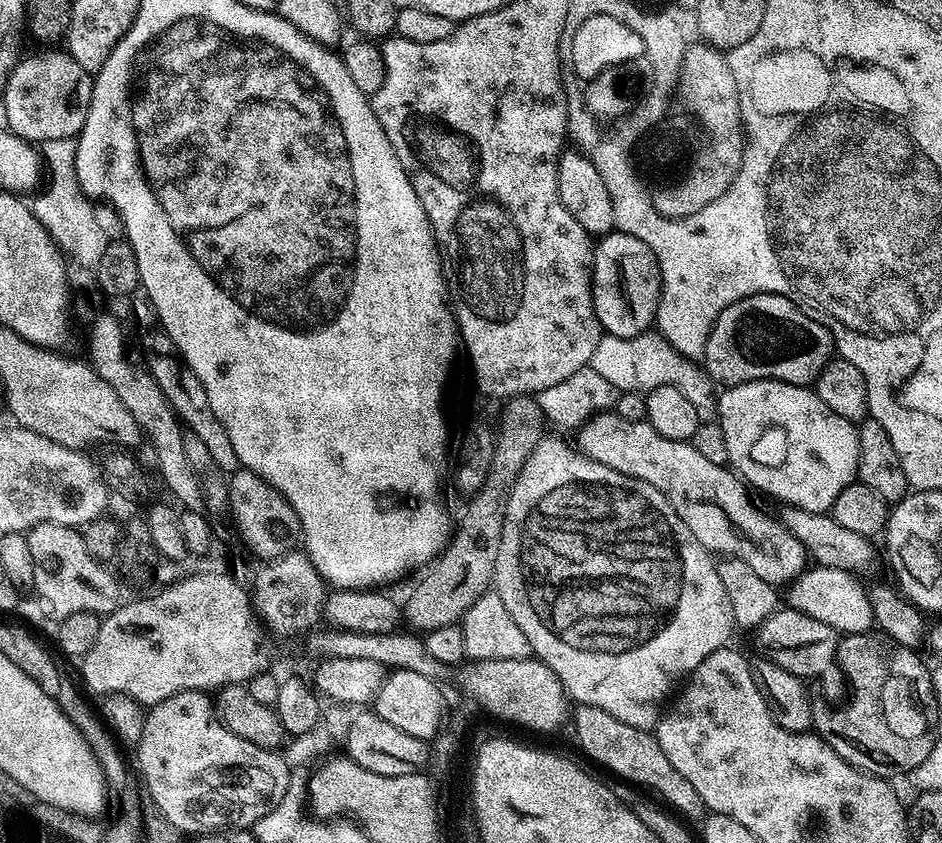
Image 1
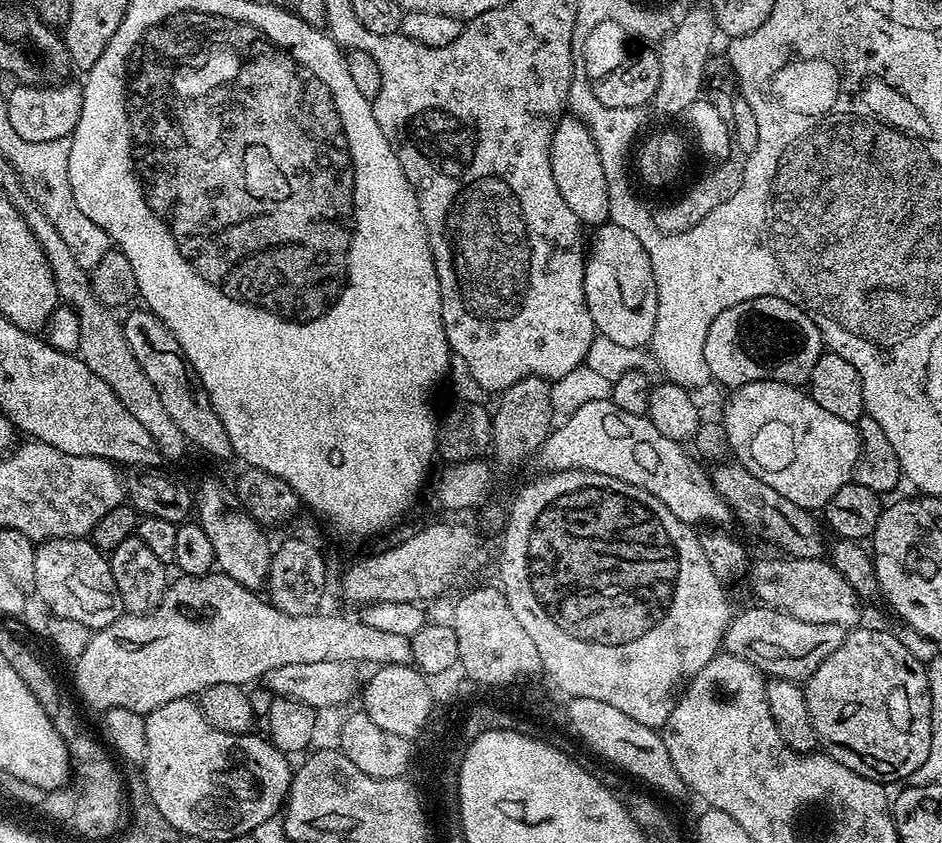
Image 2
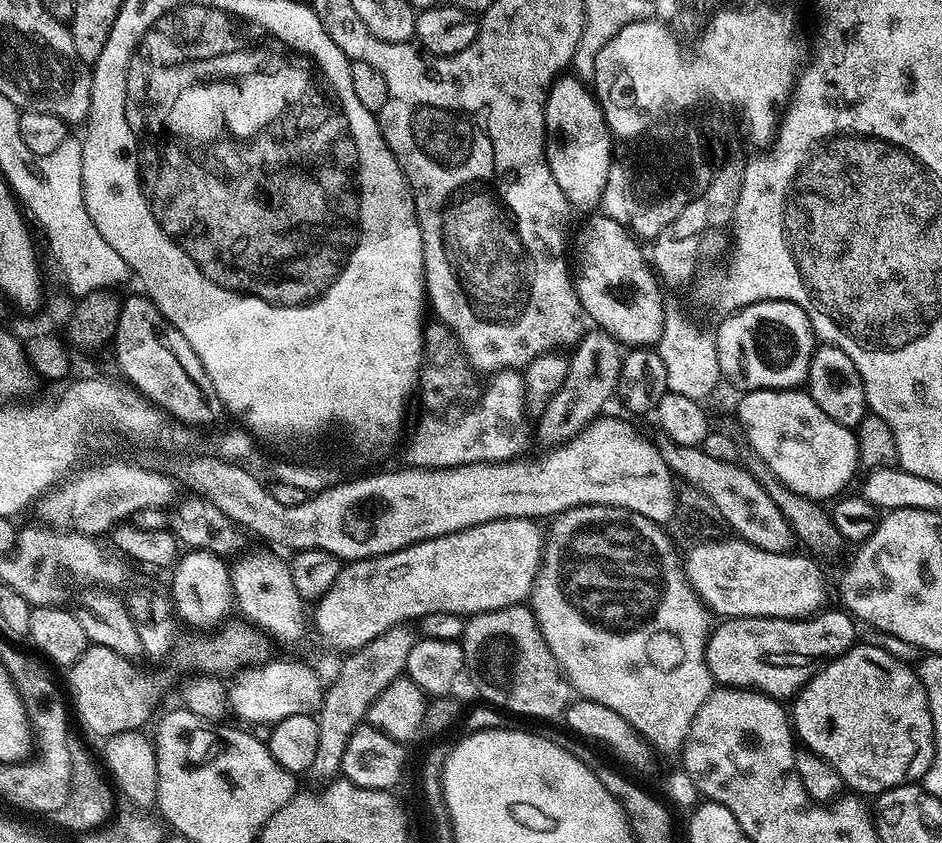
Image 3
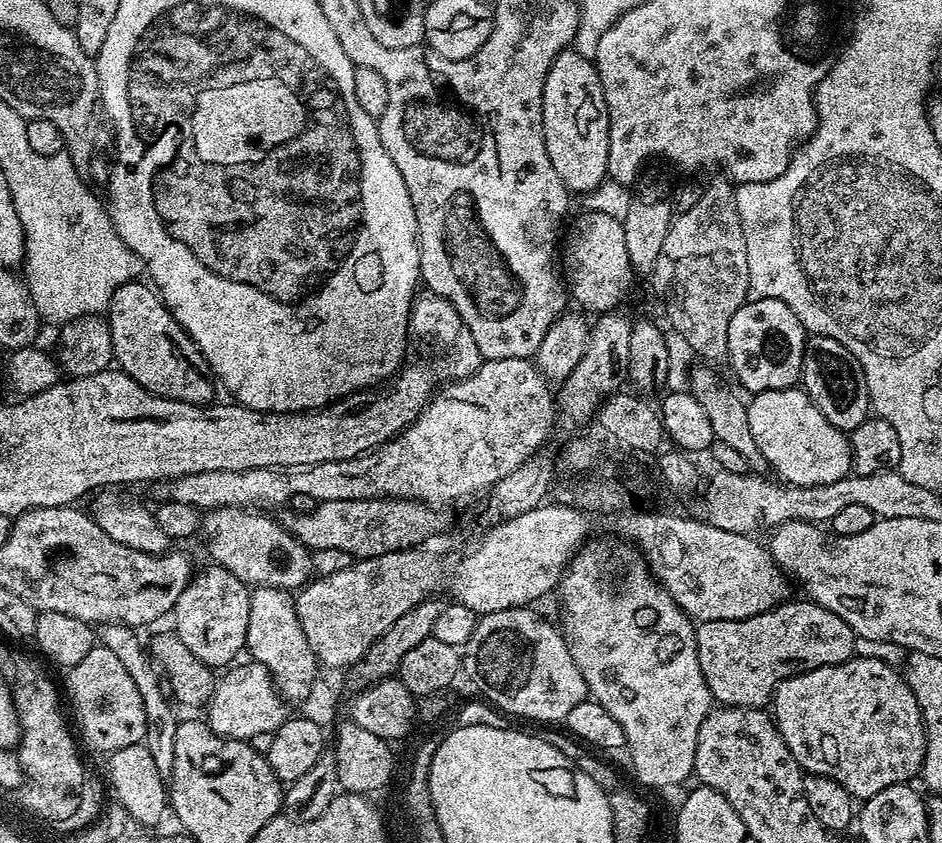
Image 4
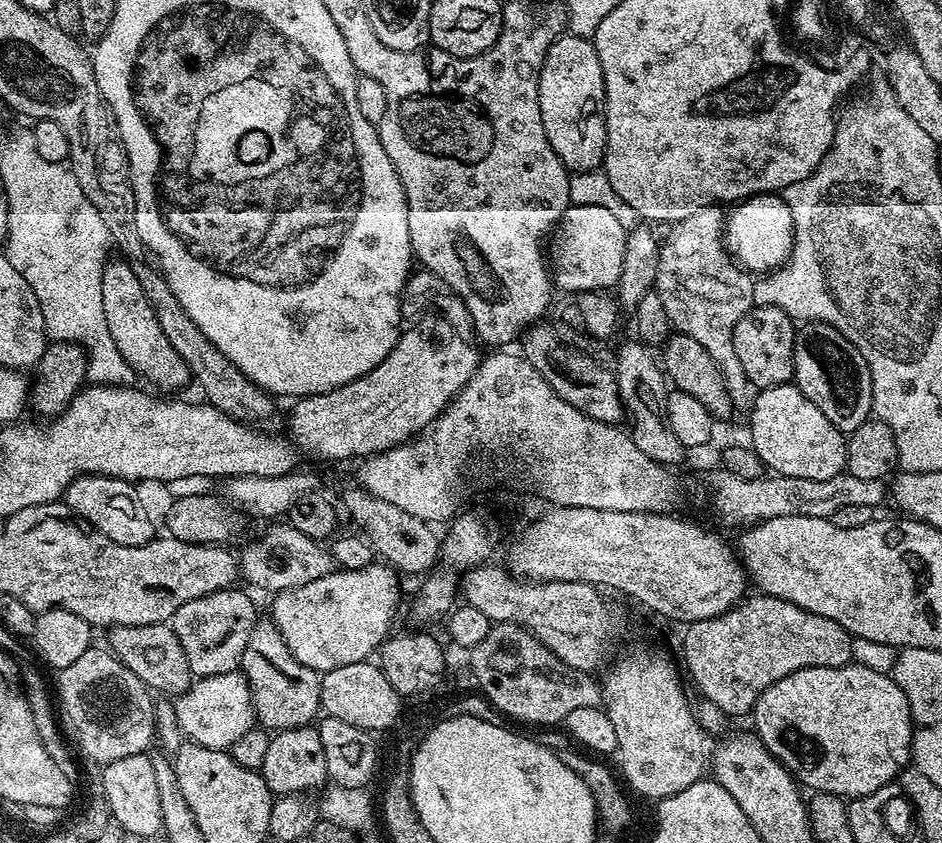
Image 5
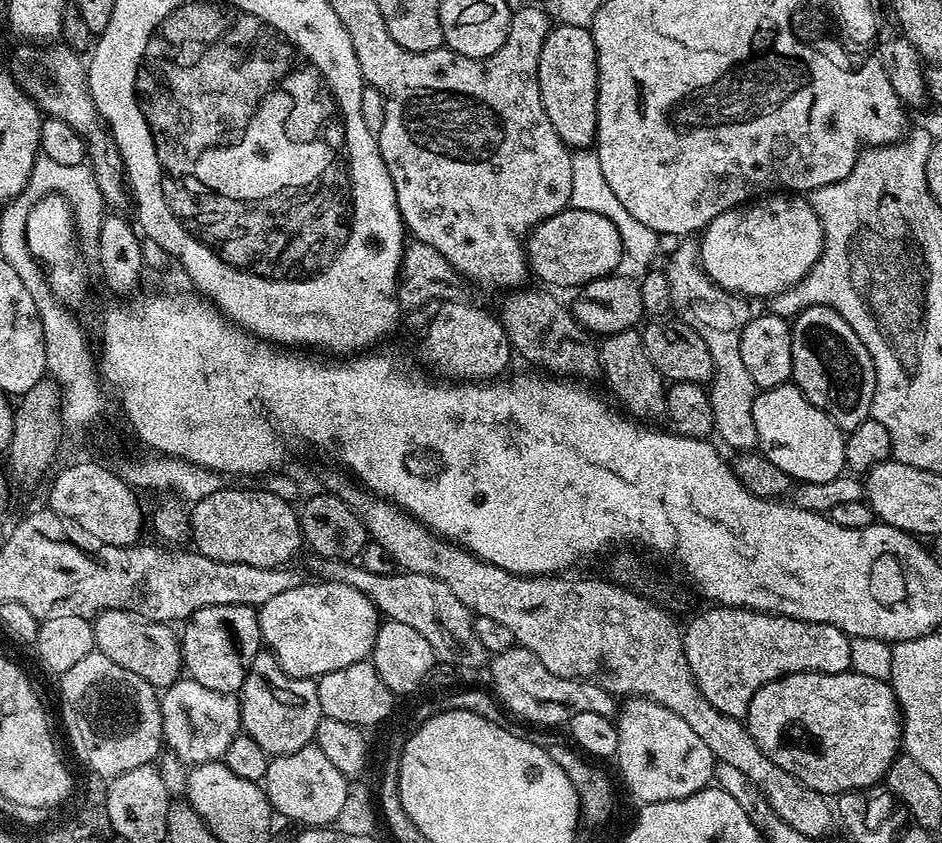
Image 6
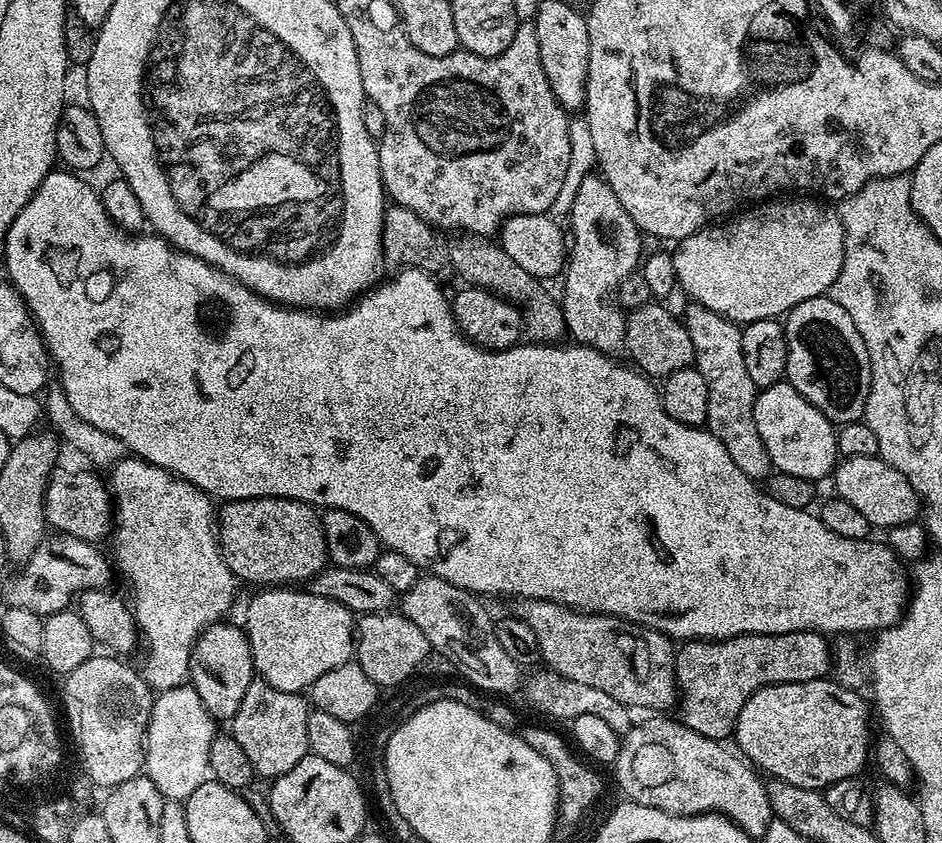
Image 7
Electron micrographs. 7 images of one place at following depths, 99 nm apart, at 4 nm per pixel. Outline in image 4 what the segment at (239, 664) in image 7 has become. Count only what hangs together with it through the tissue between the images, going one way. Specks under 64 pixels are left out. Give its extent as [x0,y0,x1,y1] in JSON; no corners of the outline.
[174,566,252,670]

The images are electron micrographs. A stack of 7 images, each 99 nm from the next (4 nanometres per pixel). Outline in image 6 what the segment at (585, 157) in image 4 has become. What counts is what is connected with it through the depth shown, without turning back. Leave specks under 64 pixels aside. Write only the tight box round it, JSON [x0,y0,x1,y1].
[538,23,598,150]

